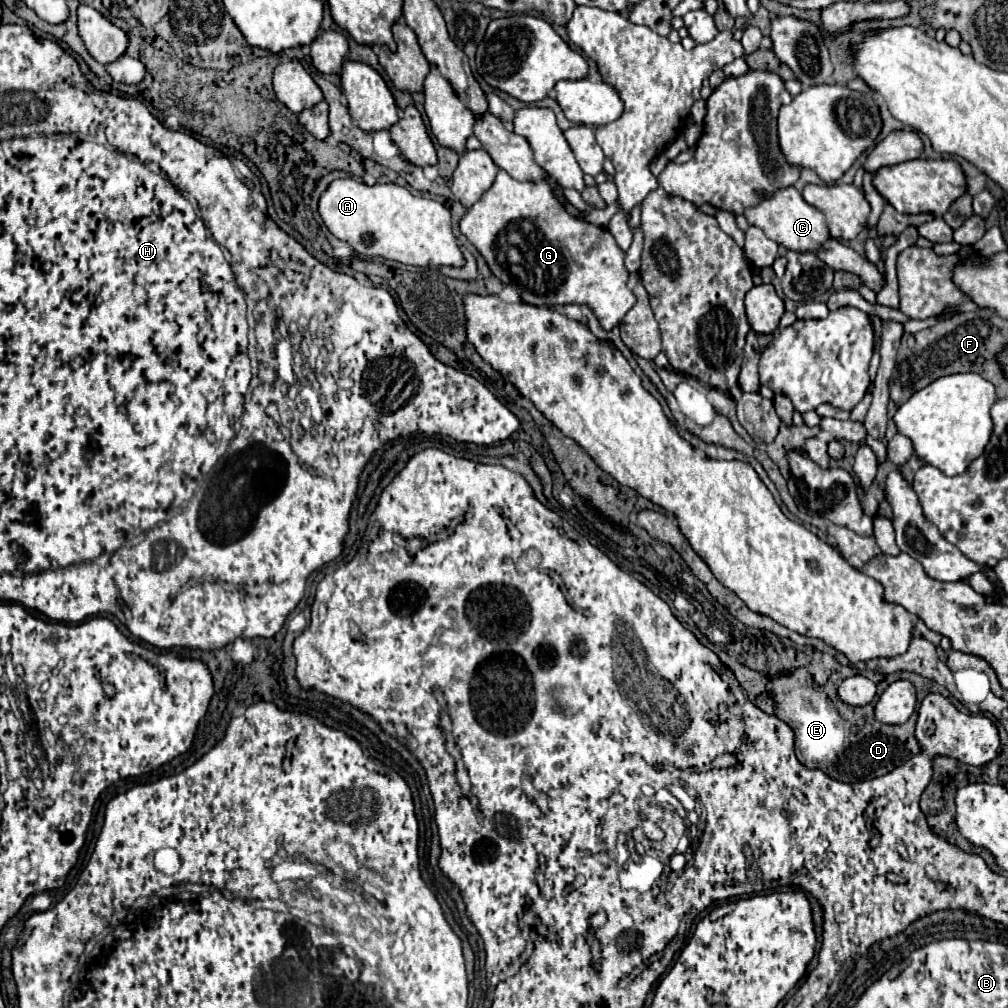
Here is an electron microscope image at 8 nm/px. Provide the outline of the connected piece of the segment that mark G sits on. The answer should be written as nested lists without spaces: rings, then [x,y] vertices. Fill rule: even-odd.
[[[500,170],[492,188],[460,220],[460,232],[484,256],[492,274],[518,290],[526,304],[586,304],[604,330],[618,326],[636,304],[626,286],[624,252],[612,234],[570,216],[546,180],[520,182]]]

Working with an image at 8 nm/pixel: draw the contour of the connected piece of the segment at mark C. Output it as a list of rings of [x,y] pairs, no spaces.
[[[794,186],[780,188],[774,194],[768,194],[768,196],[760,198],[760,202],[756,206],[746,208],[744,216],[752,226],[762,228],[764,234],[770,240],[774,240],[774,242],[778,242],[778,244],[782,244],[782,246],[786,246],[790,250],[816,252],[830,238],[824,214],[820,210],[816,210],[814,206],[806,204],[802,194]]]

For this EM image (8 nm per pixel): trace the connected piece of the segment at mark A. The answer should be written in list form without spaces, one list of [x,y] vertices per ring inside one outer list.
[[[352,178],[334,180],[318,202],[328,230],[364,256],[382,256],[412,266],[464,266],[464,254],[450,224],[450,210],[430,198],[414,196],[398,184],[368,186]]]

